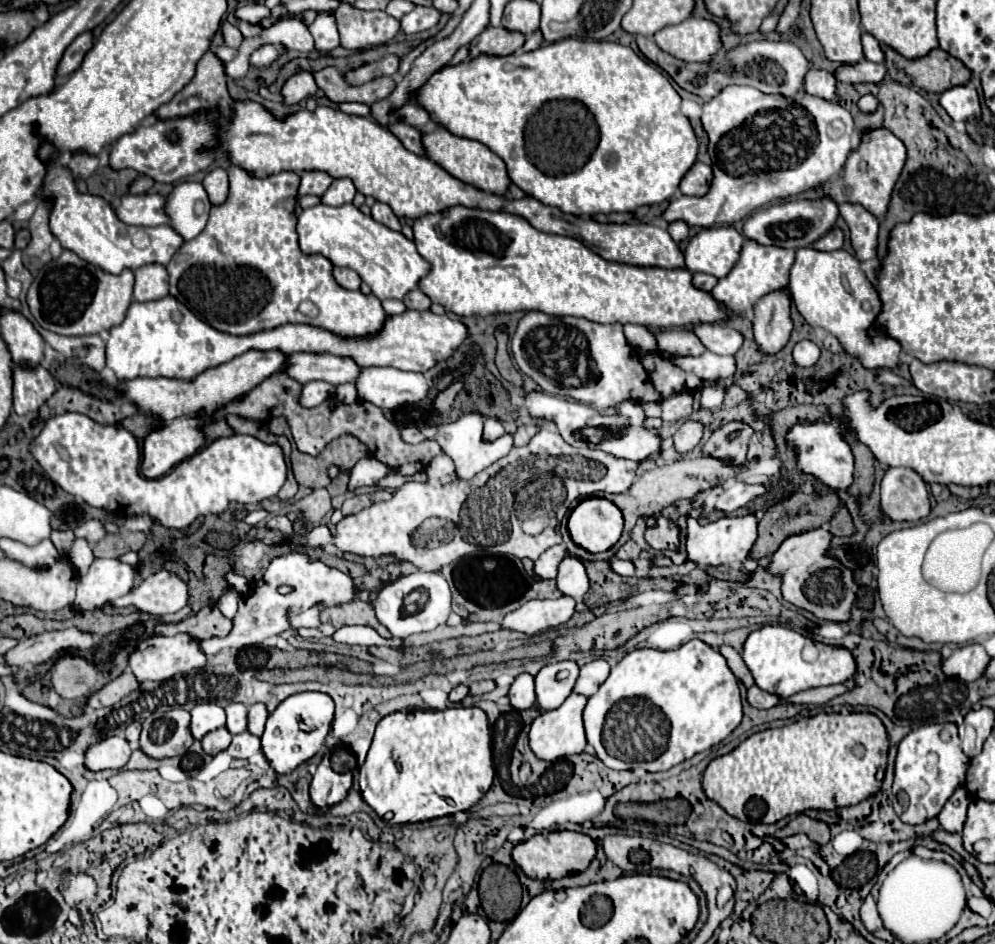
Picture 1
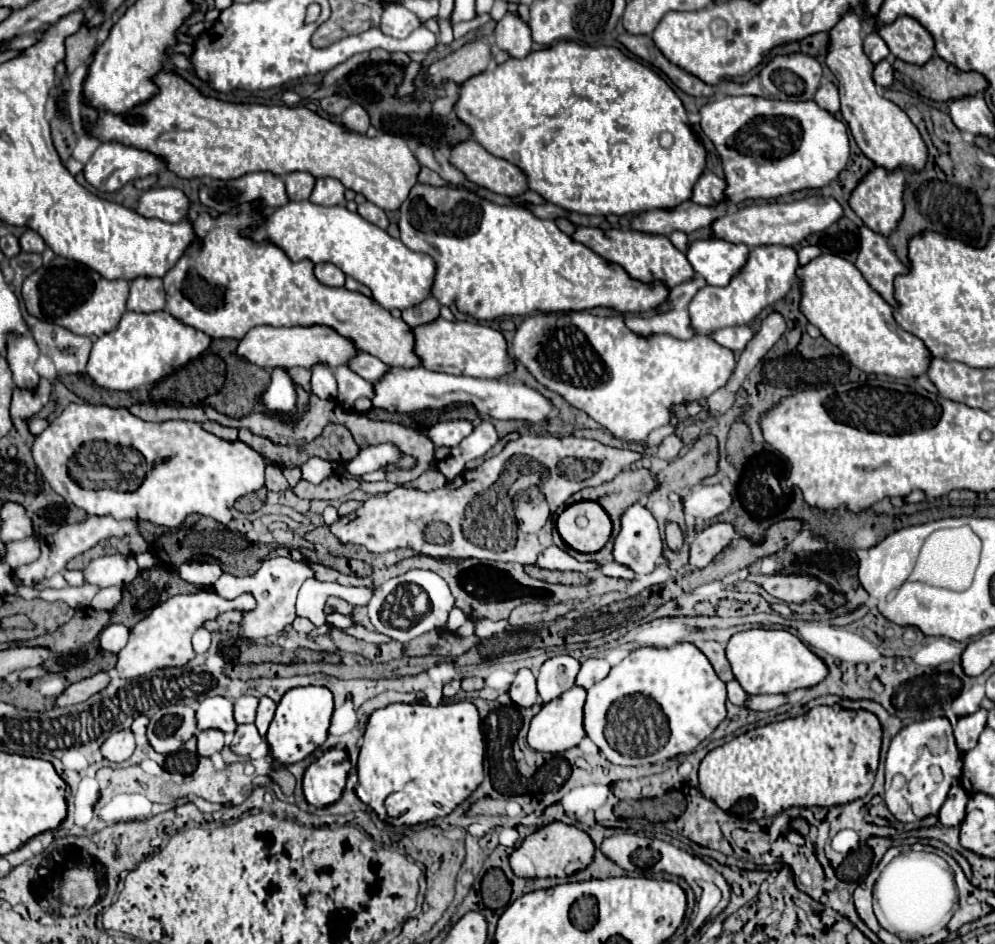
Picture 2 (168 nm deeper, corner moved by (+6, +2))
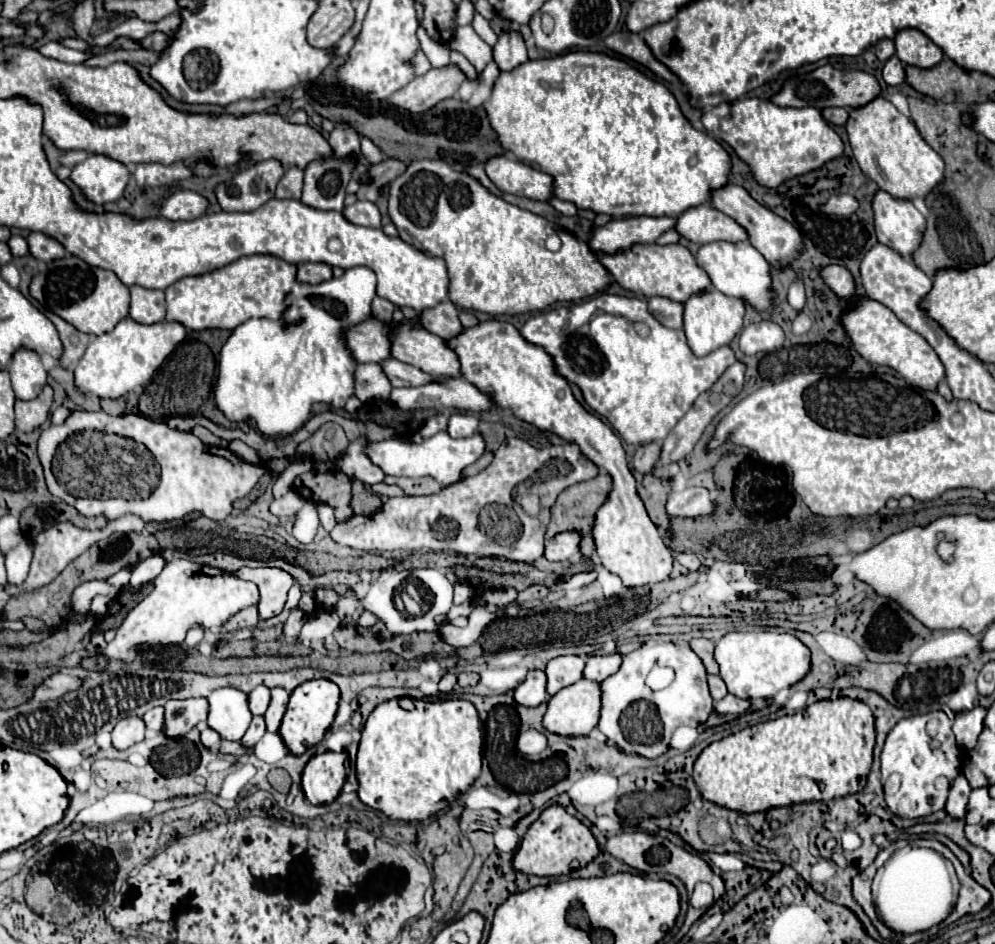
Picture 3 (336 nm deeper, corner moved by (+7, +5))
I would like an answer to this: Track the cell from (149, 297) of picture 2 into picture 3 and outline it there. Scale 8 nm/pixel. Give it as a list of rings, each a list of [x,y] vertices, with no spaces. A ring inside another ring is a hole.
[[[131,286],[129,316],[139,324],[157,324],[165,320],[165,294],[163,290],[147,290]]]

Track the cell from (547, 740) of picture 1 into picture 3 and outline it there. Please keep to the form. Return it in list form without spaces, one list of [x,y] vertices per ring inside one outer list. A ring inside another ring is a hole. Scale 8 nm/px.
[[[581,678],[579,682],[559,690],[549,700],[549,710],[543,718],[543,728],[563,736],[583,736],[597,726],[599,710],[599,682]]]

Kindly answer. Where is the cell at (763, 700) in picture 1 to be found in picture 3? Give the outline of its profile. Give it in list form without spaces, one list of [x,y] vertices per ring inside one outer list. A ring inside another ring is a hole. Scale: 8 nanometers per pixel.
[[[707,674],[707,684],[709,684],[711,698],[713,698],[715,702],[727,694],[727,688],[723,686],[723,680],[721,680],[719,676],[715,676],[715,674]]]

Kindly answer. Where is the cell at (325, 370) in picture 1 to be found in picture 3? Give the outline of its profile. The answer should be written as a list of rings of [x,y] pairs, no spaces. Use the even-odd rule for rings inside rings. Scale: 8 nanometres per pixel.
[[[391,358],[391,362],[381,362],[383,370],[387,370],[387,376],[391,378],[393,386],[423,386],[429,382],[435,382],[437,378],[433,378],[431,374],[409,366],[405,362],[399,362],[395,358]]]

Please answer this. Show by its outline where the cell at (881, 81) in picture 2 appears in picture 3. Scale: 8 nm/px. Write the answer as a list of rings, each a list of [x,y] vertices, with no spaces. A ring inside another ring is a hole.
[[[891,56],[885,62],[885,66],[883,66],[883,80],[889,86],[897,86],[897,84],[905,82],[905,68],[903,68],[903,62],[897,56]]]

